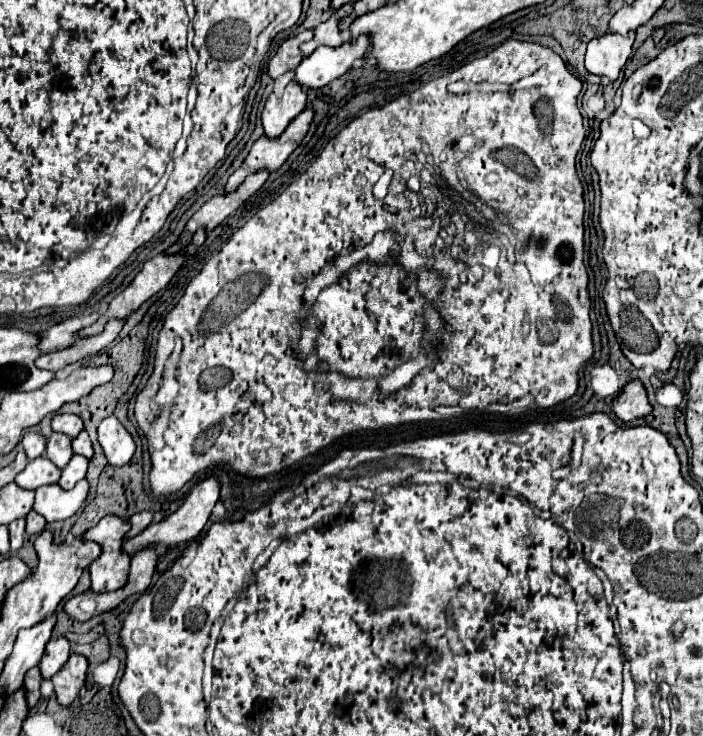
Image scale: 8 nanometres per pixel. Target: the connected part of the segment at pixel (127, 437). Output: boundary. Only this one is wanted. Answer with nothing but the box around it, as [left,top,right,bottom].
[99,416,135,466]

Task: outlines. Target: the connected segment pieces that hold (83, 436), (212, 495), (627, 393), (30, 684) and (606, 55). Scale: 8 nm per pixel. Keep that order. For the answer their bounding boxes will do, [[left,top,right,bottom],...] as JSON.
[[73,430,93,458],[123,478,219,556],[613,380,653,422],[23,666,43,708],[585,32,635,82]]

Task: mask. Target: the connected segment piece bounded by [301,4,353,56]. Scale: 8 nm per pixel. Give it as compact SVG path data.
M345 4L343 8L339 8L339 10L335 10L333 12L333 16L327 20L327 22L323 22L323 24L319 24L317 28L313 28L313 40L311 42L305 42L305 44L301 44L301 52L307 56L307 54L311 54L317 46L339 46L339 44L343 44L343 38L341 38L341 34L339 34L339 20L341 18L345 18L349 12L351 12L351 8L353 6L349 6L349 4Z

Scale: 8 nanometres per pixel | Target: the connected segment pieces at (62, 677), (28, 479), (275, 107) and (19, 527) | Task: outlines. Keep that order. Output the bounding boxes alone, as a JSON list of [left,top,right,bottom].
[[51,654,89,706],[15,454,61,490],[261,82,307,138],[9,518,27,552]]

